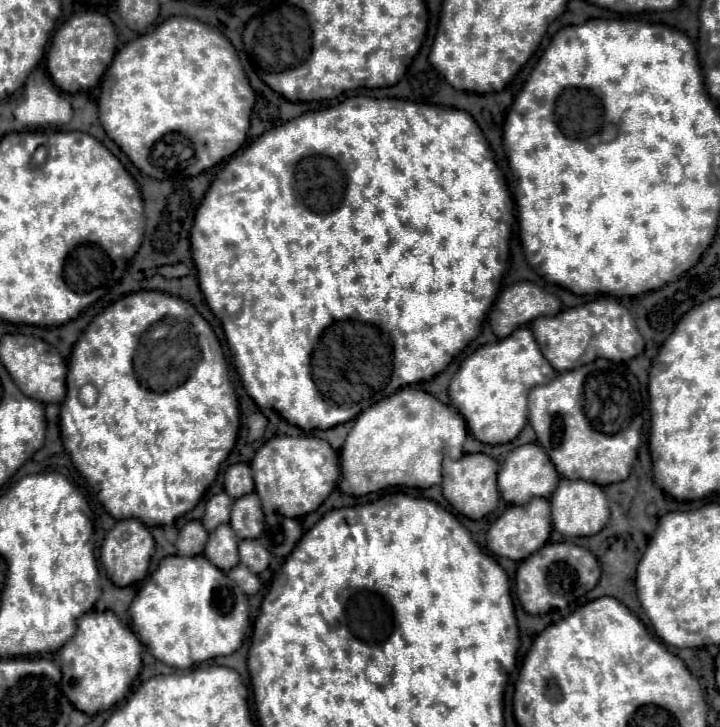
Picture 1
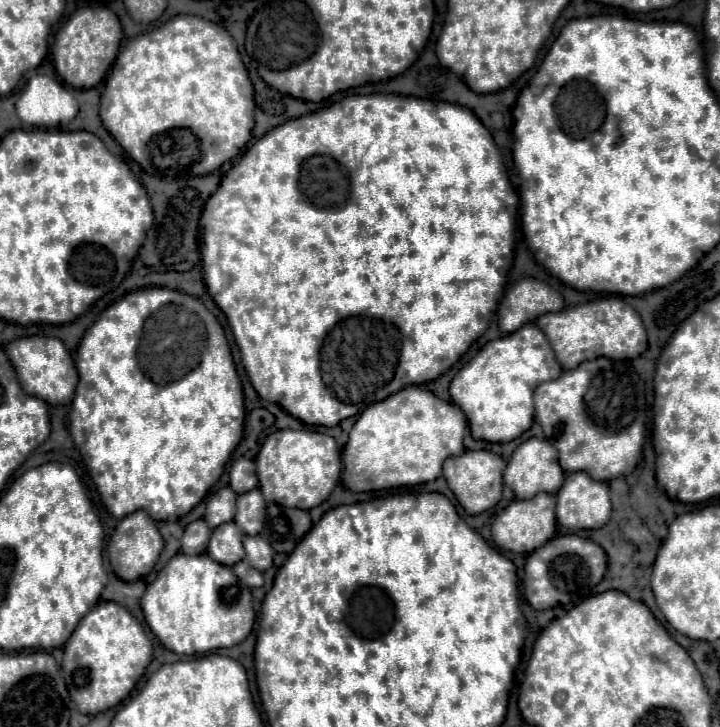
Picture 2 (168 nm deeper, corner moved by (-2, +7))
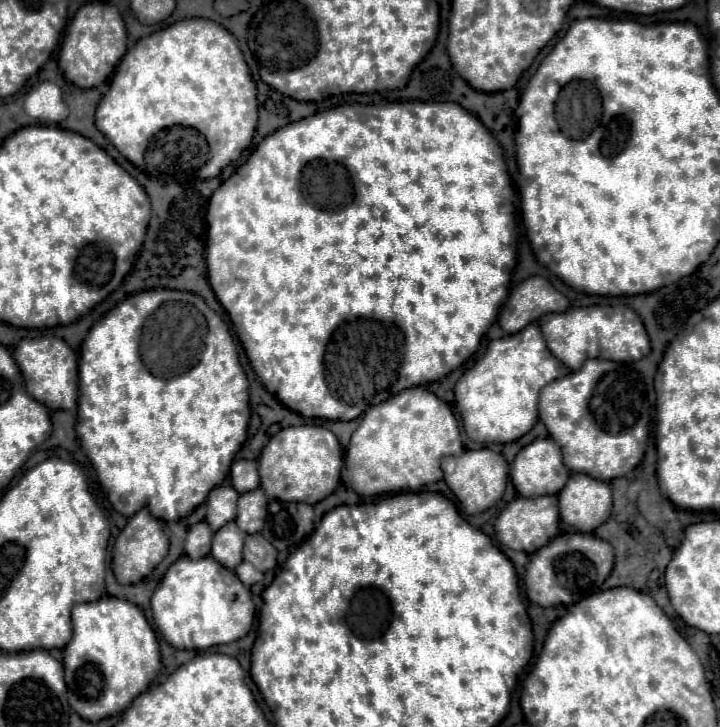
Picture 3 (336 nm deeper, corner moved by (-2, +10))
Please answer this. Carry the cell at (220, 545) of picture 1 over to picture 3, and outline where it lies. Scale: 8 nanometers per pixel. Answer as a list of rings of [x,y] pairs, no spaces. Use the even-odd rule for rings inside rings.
[[[235,522],[225,524],[219,532],[215,532],[211,556],[215,560],[219,560],[219,564],[223,564],[225,568],[235,570],[243,560],[241,558],[243,540],[245,540],[245,534],[239,530],[239,526]]]

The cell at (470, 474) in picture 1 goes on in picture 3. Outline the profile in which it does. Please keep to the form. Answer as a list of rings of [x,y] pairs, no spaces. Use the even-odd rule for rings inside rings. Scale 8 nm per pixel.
[[[489,448],[479,450],[465,450],[461,456],[445,456],[441,460],[441,470],[445,474],[445,482],[459,500],[465,514],[479,514],[493,504],[497,504],[505,492],[507,486],[507,474],[509,464],[505,458]]]

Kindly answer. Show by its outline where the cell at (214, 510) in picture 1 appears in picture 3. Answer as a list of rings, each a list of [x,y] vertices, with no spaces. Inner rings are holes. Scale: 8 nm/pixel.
[[[217,486],[211,490],[207,498],[207,524],[213,532],[217,532],[223,524],[235,520],[237,516],[237,500],[239,492],[231,486]]]

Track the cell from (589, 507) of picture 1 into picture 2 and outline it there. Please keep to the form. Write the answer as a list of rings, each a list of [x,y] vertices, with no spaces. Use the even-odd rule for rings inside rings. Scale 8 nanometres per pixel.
[[[585,471],[569,473],[565,477],[563,487],[557,493],[557,521],[567,529],[599,529],[603,527],[611,517],[611,499],[609,499],[609,487],[603,481],[591,479]]]

